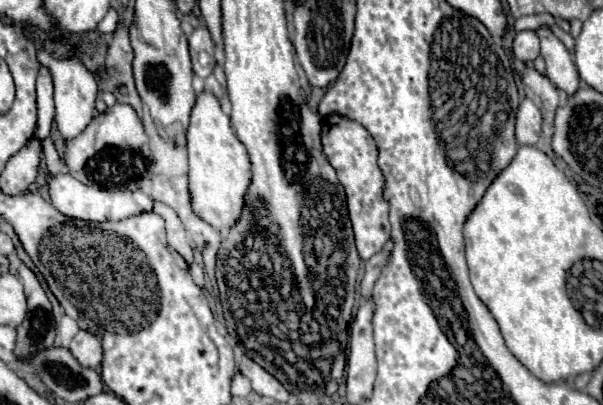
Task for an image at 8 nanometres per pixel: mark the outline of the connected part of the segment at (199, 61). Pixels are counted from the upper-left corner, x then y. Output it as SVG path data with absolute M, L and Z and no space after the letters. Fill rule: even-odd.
M202 26L196 28L190 36L188 36L188 46L190 46L190 58L192 58L192 70L196 76L206 78L216 60L214 60L214 42L210 38L210 32Z

